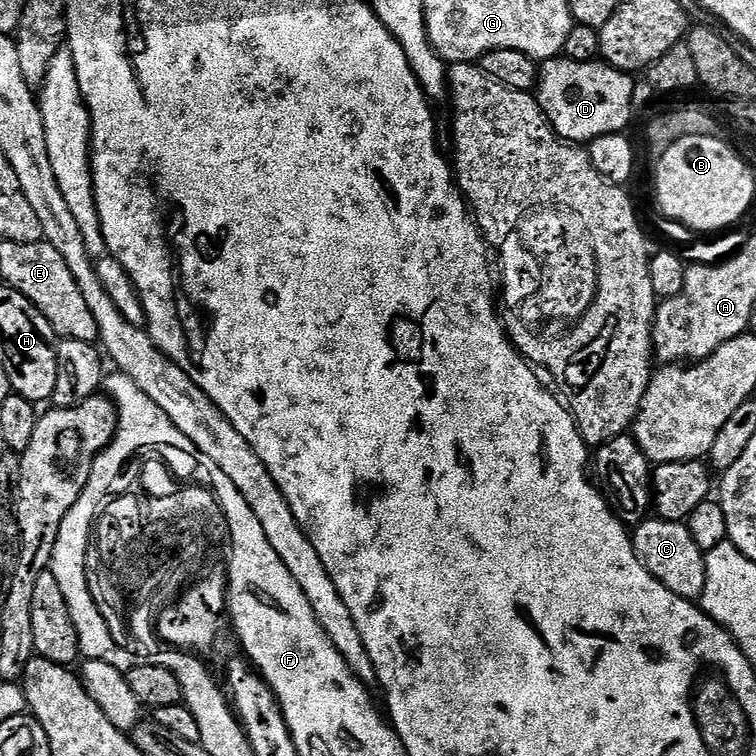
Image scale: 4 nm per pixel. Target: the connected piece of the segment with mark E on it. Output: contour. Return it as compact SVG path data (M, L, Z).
M46 242L17 244L7 250L7 283L30 302L34 302L38 310L42 310L57 337L93 343L98 336L94 314L90 312L90 306L86 306L86 298L82 298L82 290L78 290L78 282L74 282L74 274L70 274L66 258L62 258L62 254L58 254L54 246Z

